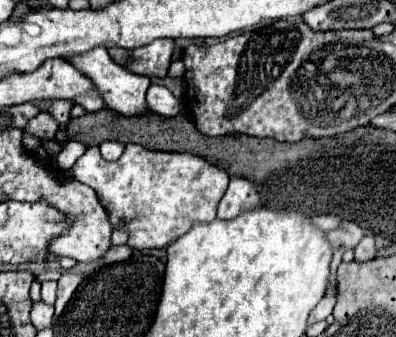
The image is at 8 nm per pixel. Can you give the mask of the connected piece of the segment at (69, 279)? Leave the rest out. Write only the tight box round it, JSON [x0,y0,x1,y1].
[54,273,84,317]

